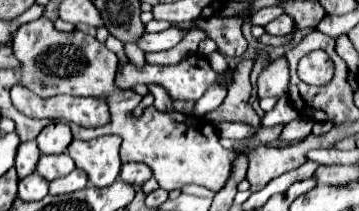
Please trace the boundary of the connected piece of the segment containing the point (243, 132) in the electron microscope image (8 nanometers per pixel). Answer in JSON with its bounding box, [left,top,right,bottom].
[217,122,253,140]

